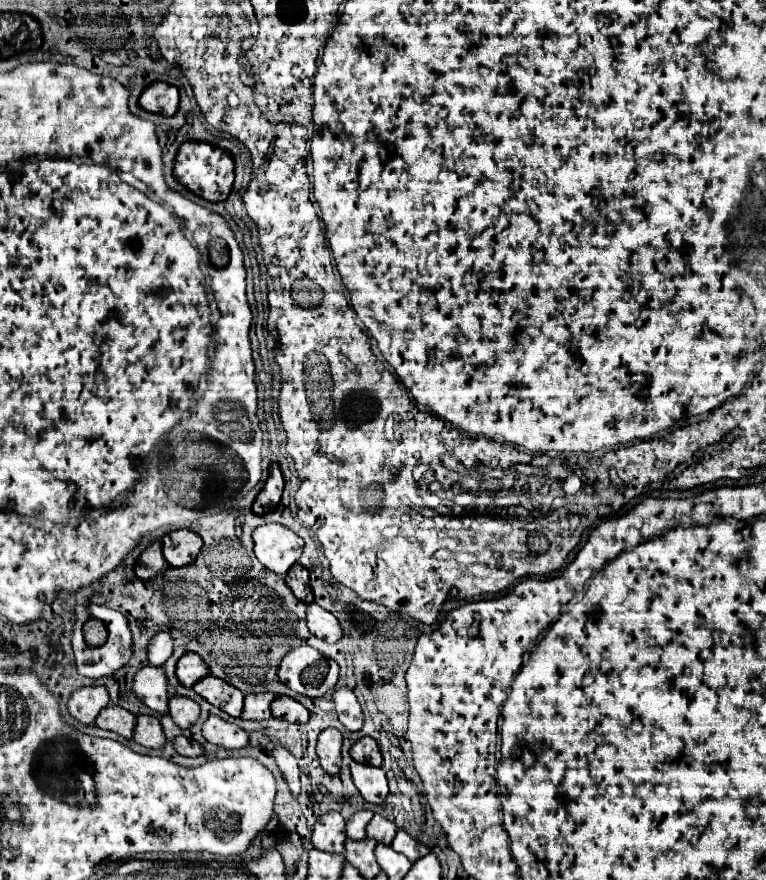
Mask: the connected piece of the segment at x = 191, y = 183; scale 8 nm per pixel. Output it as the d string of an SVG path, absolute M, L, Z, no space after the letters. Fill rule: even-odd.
M200 140L184 142L176 156L176 178L196 196L210 200L210 202L220 202L228 198L228 194L232 192L232 184L234 184L234 170L236 166L234 166L234 158L230 152L226 152L220 146L200 142Z

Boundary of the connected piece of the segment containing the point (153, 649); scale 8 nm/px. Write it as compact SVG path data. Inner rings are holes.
M160 632L152 638L152 642L148 644L148 660L152 666L162 666L170 656L172 656L174 644L172 644L172 636L168 632Z

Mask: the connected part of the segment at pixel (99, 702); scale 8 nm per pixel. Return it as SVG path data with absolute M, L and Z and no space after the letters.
M84 686L68 700L68 712L84 724L92 724L100 710L110 704L110 694L104 686Z

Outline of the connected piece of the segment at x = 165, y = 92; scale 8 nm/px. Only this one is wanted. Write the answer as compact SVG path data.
M152 82L142 92L140 106L148 112L174 116L178 110L178 88L168 82Z

